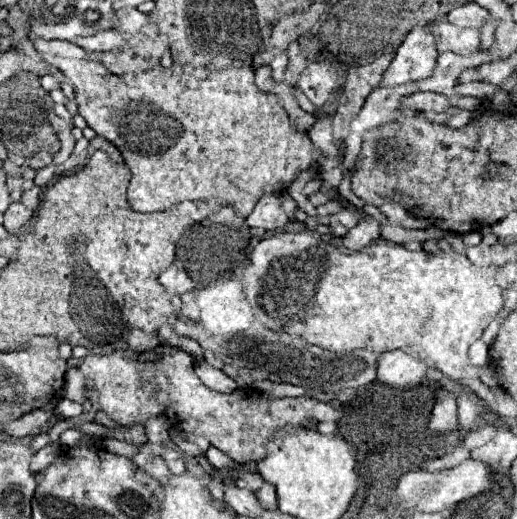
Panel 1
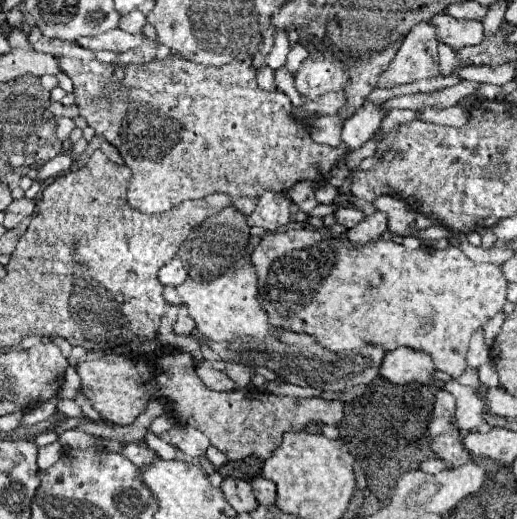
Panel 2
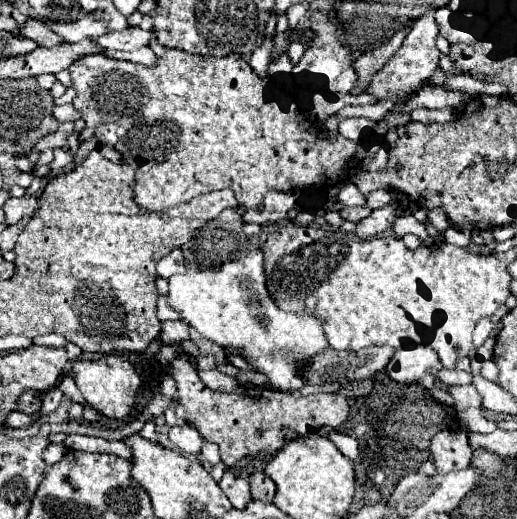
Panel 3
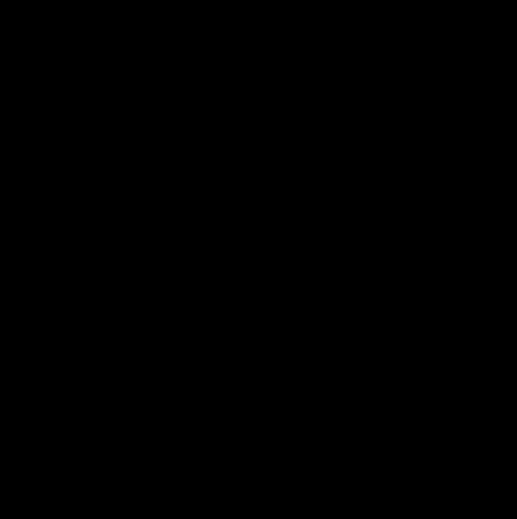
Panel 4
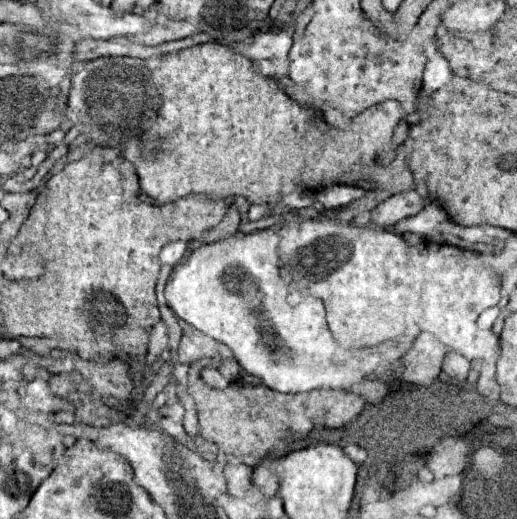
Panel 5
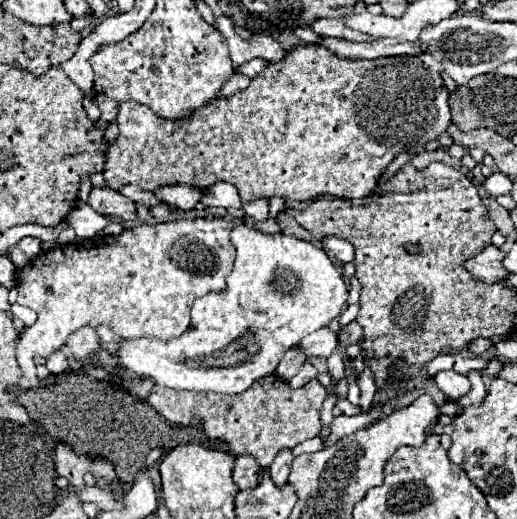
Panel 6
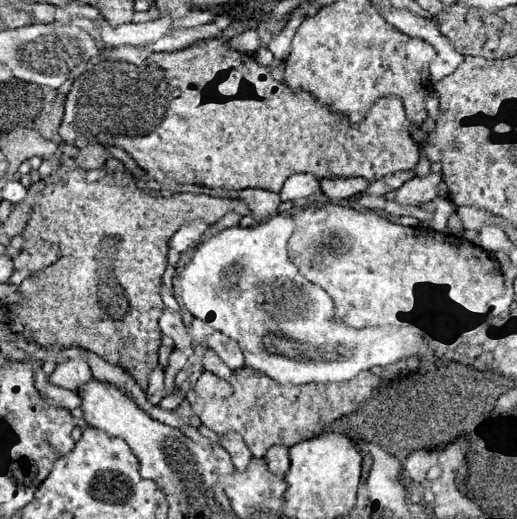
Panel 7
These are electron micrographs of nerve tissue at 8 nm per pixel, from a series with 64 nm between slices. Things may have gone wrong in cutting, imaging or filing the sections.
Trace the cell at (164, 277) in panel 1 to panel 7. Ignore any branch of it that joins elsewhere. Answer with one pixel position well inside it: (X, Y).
(187, 236)

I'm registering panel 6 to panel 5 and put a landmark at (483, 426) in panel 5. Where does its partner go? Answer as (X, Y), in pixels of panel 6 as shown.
(33, 426)

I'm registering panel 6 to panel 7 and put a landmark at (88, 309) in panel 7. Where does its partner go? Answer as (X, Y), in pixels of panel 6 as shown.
(433, 317)

